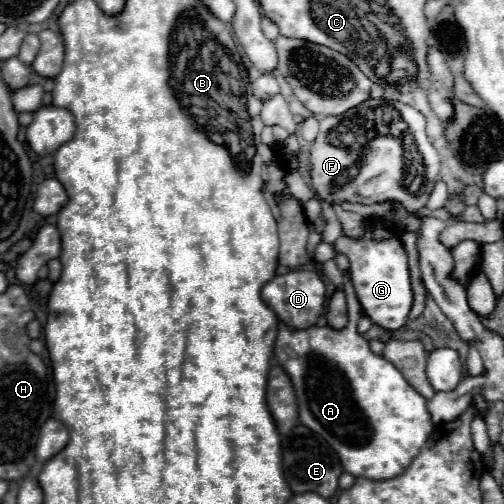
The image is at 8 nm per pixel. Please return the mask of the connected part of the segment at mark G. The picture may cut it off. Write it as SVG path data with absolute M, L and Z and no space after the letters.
M370 220L366 224L366 234L358 240L338 238L334 242L336 252L342 252L350 260L350 274L356 298L360 302L362 314L372 320L372 324L384 330L400 330L408 322L408 312L412 308L412 290L408 276L408 258L402 242L396 238L396 230L382 220Z

